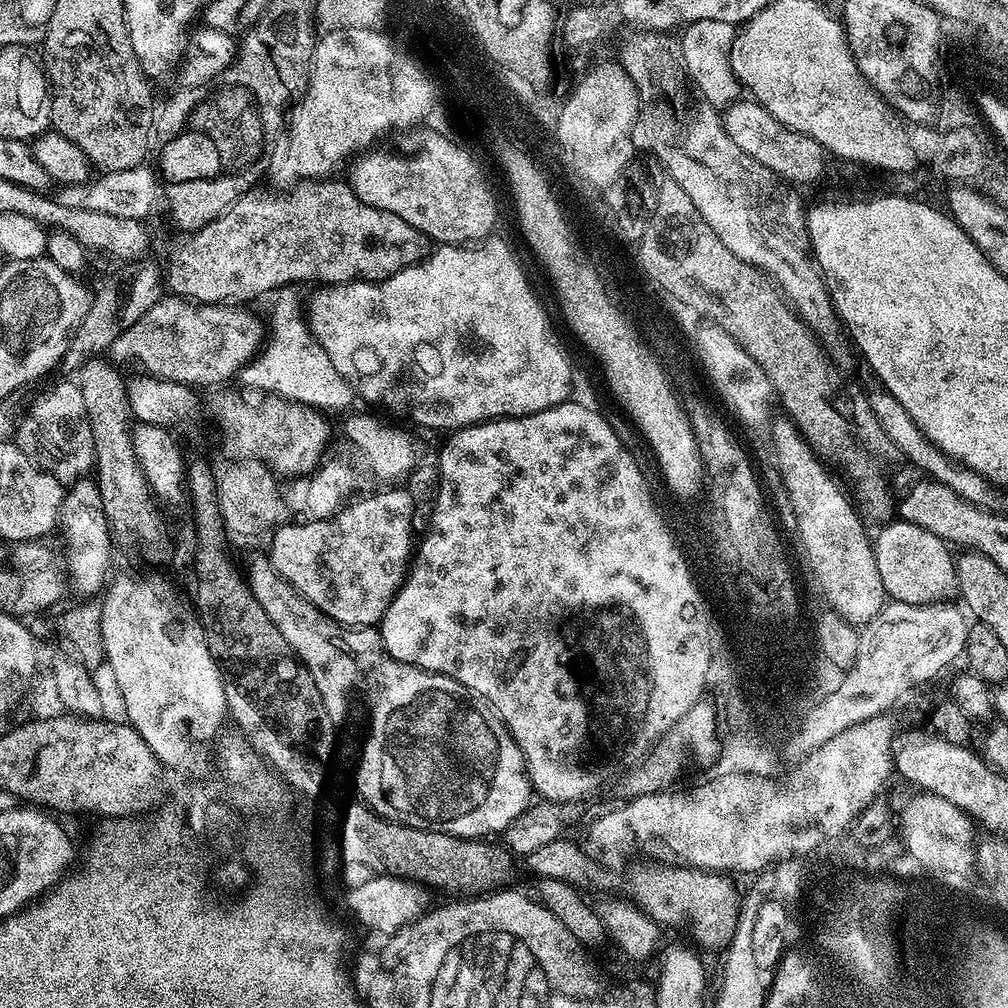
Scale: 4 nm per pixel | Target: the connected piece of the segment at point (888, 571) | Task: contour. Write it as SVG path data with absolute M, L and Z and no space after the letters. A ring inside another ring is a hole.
M893 519L893 524L888 524L880 533L875 534L872 545L876 555L878 572L881 574L882 586L892 600L912 604L939 604L948 602L957 595L956 587L956 560L951 556L949 545L938 539L930 530L912 524L908 520Z

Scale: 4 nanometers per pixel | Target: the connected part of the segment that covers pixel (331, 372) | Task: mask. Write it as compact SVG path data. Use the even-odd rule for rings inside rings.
M292 286L279 289L278 295L275 297L275 299L277 298L276 305L272 308L272 326L270 322L270 335L267 337L266 345L259 355L241 368L238 378L252 388L262 388L260 390L263 393L285 397L319 410L344 408L351 400L354 400L352 388L349 386L348 380L342 378L342 374L338 374L338 370L334 370L334 362L330 362L326 350L322 350L319 342L312 337L312 331L309 330L305 317L302 315L302 300L296 297L296 292L297 289Z

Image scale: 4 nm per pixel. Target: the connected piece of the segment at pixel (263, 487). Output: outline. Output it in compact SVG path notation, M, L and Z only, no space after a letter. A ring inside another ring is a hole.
M257 459L231 461L218 478L219 506L224 524L231 535L258 536L273 531L285 521L286 504L280 496L274 472Z

